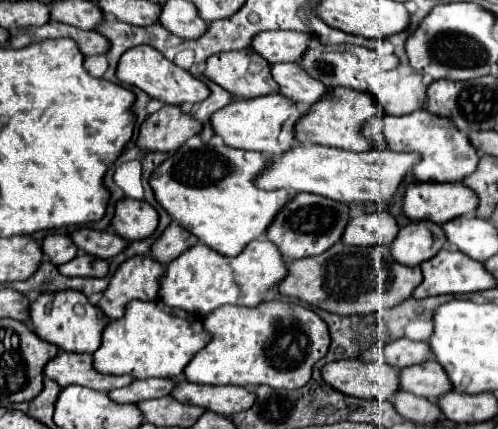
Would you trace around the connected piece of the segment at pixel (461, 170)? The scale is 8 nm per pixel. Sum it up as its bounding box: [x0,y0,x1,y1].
[382,110,480,182]

